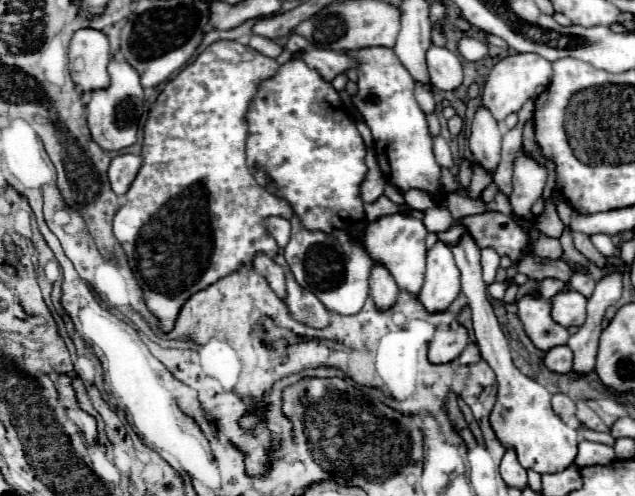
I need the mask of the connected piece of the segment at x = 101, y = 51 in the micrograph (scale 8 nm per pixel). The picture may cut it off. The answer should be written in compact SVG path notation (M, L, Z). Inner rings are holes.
M77 31L69 45L69 73L81 91L109 87L109 41L101 31Z

